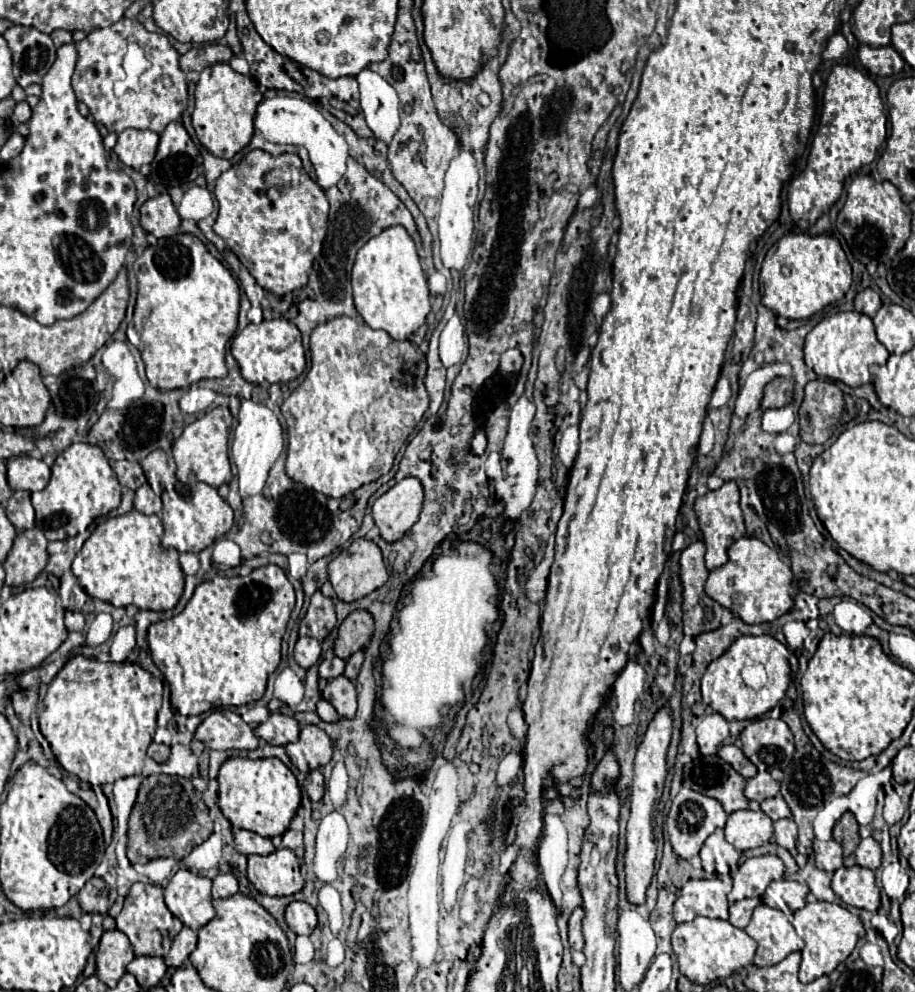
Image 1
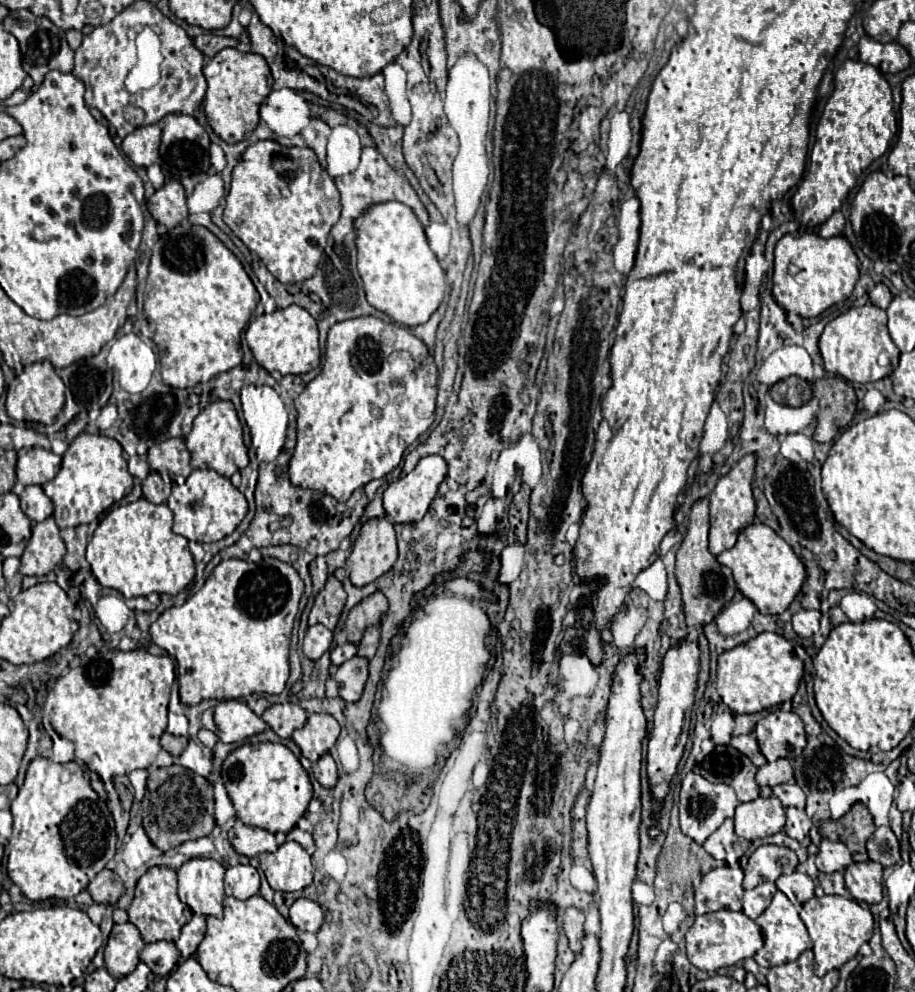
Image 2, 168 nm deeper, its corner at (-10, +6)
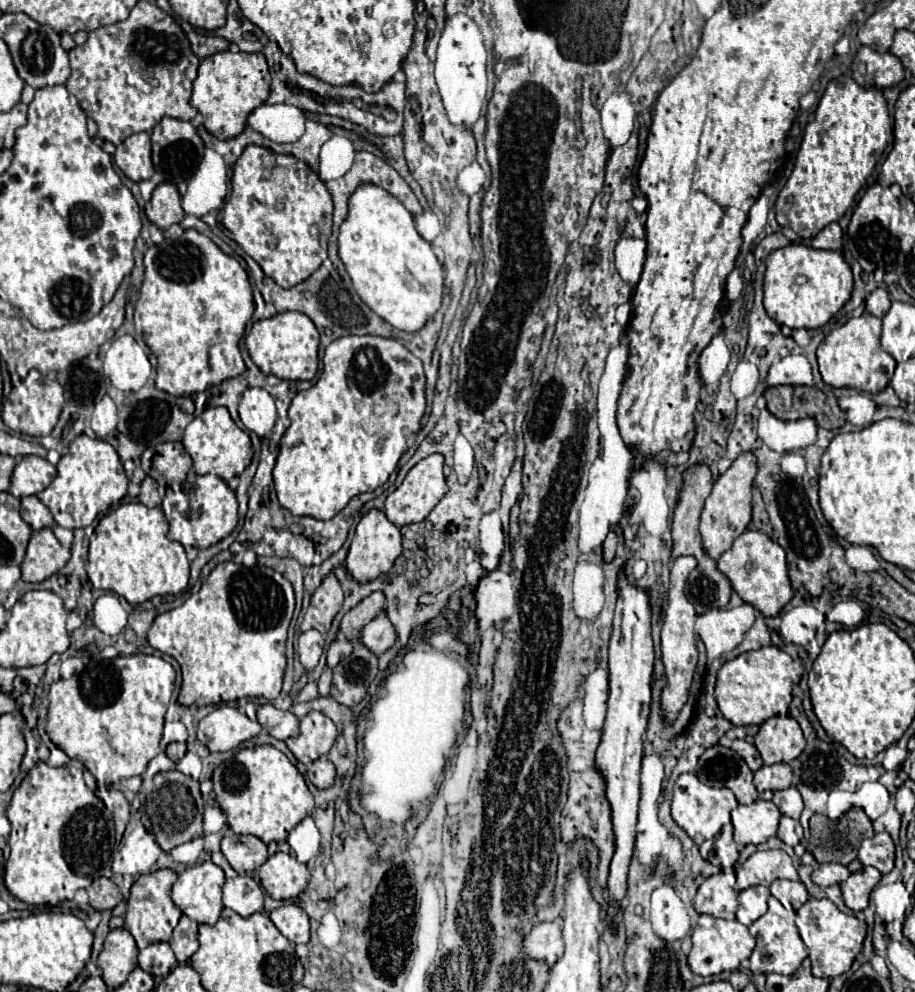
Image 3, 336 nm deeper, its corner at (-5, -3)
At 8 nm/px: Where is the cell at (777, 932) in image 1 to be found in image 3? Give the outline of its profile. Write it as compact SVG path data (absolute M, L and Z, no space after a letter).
M769 897L767 913L749 925L749 933L757 939L755 951L749 958L750 971L753 974L779 973L779 975L791 975L807 957L807 949L805 949L803 939L799 937L793 911L787 911L775 897Z

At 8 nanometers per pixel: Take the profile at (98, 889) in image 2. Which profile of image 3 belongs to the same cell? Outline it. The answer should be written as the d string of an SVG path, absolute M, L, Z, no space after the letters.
M99 877L97 881L93 881L93 885L87 887L87 893L89 893L91 907L97 911L113 909L115 905L119 905L123 901L119 887L107 877Z

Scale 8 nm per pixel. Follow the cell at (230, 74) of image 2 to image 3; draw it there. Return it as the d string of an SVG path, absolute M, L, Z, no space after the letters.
M221 51L201 61L197 79L193 81L193 97L191 105L205 117L205 129L217 139L225 141L229 137L237 137L241 129L245 129L245 117L263 105L269 97L271 75L267 69L267 61L261 53L231 53Z

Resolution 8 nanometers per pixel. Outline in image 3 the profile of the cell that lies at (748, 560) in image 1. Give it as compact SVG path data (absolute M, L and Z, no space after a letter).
M747 529L743 535L739 535L731 549L727 549L719 559L717 567L721 573L731 581L733 591L749 605L753 605L763 617L777 617L781 609L793 599L795 591L791 587L789 575L787 575L787 561L785 551L781 545L771 541L761 531Z

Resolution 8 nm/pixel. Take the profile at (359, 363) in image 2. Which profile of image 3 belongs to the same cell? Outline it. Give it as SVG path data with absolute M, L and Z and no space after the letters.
M349 335L349 337L335 339L325 349L321 379L311 389L297 393L297 397L293 399L293 403L289 407L291 425L289 425L287 433L283 435L283 439L281 439L277 463L275 463L275 469L273 469L273 481L275 481L275 491L277 491L277 497L279 497L279 503L285 509L289 509L293 515L311 515L315 519L335 517L349 503L351 497L355 497L359 493L365 493L365 491L375 491L379 485L383 485L389 479L389 475L395 471L401 455L409 449L409 443L419 433L423 415L425 415L425 373L423 373L423 363L405 345L401 345L395 339L385 339L385 337L377 337L377 335Z

